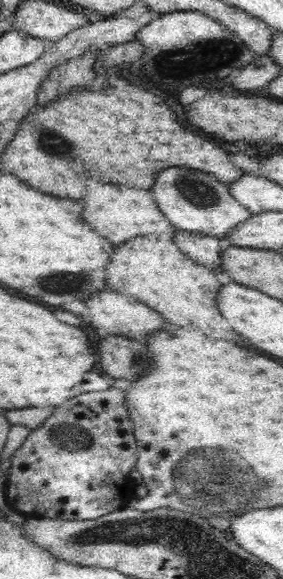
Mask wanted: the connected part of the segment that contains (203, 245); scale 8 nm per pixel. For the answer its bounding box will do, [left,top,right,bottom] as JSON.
[172,229,225,276]

